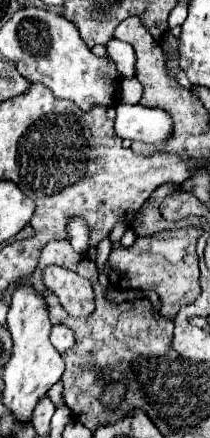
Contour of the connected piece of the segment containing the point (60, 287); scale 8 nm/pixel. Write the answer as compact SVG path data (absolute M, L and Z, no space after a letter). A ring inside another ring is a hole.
M48 266L42 272L44 286L56 294L62 308L72 318L86 318L94 312L94 290L92 284L84 278L78 278L76 272L70 272L60 266Z

